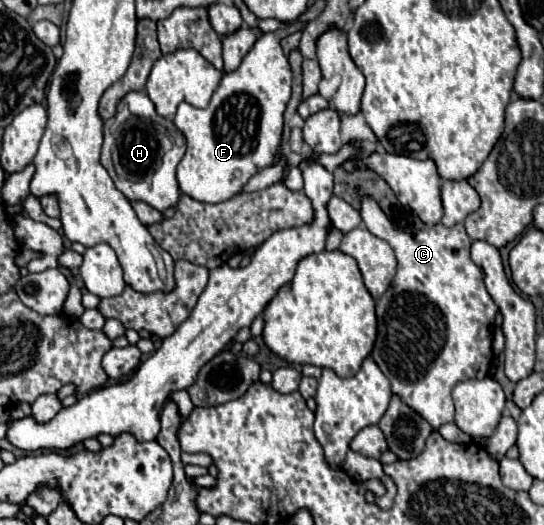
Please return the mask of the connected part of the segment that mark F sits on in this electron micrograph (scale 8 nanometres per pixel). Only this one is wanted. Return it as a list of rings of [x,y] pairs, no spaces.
[[[300,20],[282,30],[262,34],[242,64],[222,76],[206,108],[194,108],[186,102],[178,106],[174,124],[188,144],[178,164],[178,184],[184,194],[206,204],[226,202],[236,196],[254,174],[274,162],[292,86],[290,64],[280,48],[280,40],[304,26],[306,22]]]

